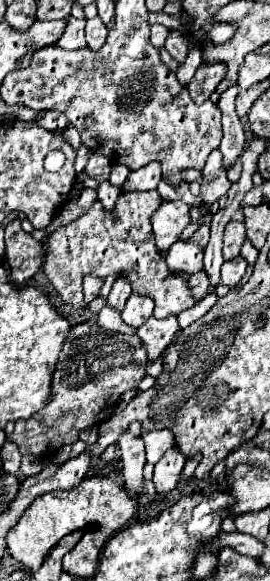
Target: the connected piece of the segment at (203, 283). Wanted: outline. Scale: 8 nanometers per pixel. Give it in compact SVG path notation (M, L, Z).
M202 270L202 272L198 272L198 274L192 274L192 276L190 276L190 280L188 280L188 284L192 286L192 294L194 294L194 298L196 298L196 300L202 300L202 298L206 296L208 276L206 276L206 272L204 272L204 270Z

